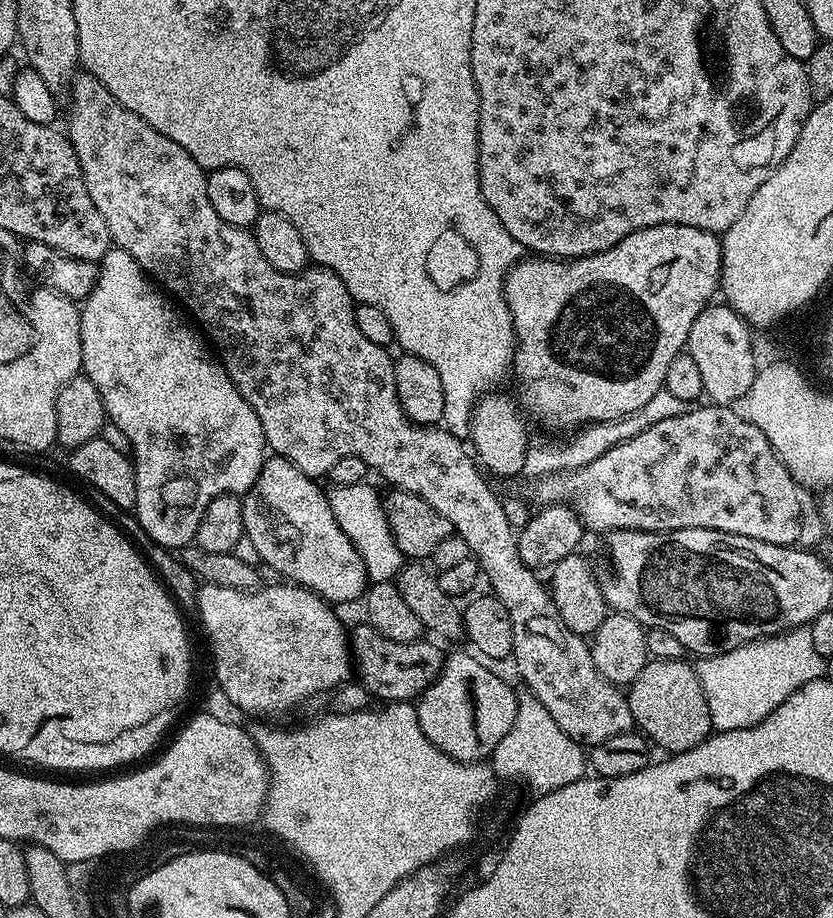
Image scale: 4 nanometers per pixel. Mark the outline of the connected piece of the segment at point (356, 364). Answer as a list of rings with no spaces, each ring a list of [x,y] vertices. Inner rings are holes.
[[[77,75],[70,85],[68,98],[66,135],[78,154],[78,162],[82,170],[82,178],[86,182],[86,190],[90,194],[90,202],[94,202],[94,206],[98,206],[98,214],[102,214],[102,218],[106,218],[106,226],[112,235],[113,245],[126,250],[126,254],[130,254],[130,258],[134,258],[134,262],[138,262],[141,270],[151,277],[169,297],[179,301],[183,311],[199,325],[203,335],[210,341],[215,355],[224,365],[224,372],[234,382],[238,394],[242,394],[242,398],[246,398],[246,402],[250,402],[250,410],[254,410],[254,414],[258,414],[258,422],[262,422],[265,445],[275,455],[290,461],[295,468],[302,470],[302,474],[313,478],[327,477],[330,466],[334,466],[334,462],[338,462],[338,458],[346,458],[350,454],[355,454],[356,457],[362,458],[362,462],[368,464],[369,469],[375,475],[377,472],[382,479],[389,480],[393,489],[414,494],[418,498],[422,498],[422,502],[430,502],[430,506],[434,506],[434,510],[438,510],[438,514],[442,514],[442,518],[447,518],[452,523],[455,535],[464,539],[469,553],[480,565],[483,579],[485,581],[488,579],[488,584],[492,587],[489,588],[491,595],[496,596],[498,602],[502,602],[502,606],[506,606],[506,614],[510,614],[510,630],[514,630],[511,659],[516,660],[516,668],[520,671],[521,678],[524,679],[523,687],[536,696],[538,702],[549,711],[551,718],[554,718],[554,722],[562,728],[565,734],[576,740],[581,746],[601,744],[606,742],[606,738],[614,738],[614,734],[633,731],[634,725],[627,695],[617,685],[611,684],[606,678],[602,678],[602,674],[598,674],[598,666],[594,666],[589,641],[585,637],[574,634],[574,630],[570,630],[566,626],[566,622],[562,622],[562,618],[552,601],[549,585],[545,581],[543,584],[536,577],[539,576],[537,569],[526,566],[526,562],[522,562],[520,546],[517,537],[514,535],[514,529],[510,526],[510,522],[506,522],[503,499],[499,495],[496,497],[495,490],[488,485],[489,477],[482,471],[481,465],[474,459],[473,453],[466,447],[465,441],[461,437],[450,434],[448,429],[443,426],[416,424],[402,410],[402,406],[398,402],[398,390],[394,386],[393,357],[391,355],[388,357],[388,354],[390,354],[388,348],[374,346],[374,342],[366,342],[364,335],[359,332],[358,322],[354,322],[356,304],[350,290],[346,290],[342,278],[338,278],[338,274],[334,274],[330,269],[319,266],[309,266],[304,271],[297,273],[274,270],[274,266],[270,266],[270,262],[266,262],[266,258],[262,258],[262,250],[258,250],[258,242],[252,237],[249,229],[230,226],[230,222],[222,222],[222,218],[218,218],[218,214],[214,214],[214,206],[210,206],[210,198],[206,194],[208,177],[205,169],[200,168],[198,162],[194,162],[194,158],[190,158],[190,154],[186,154],[186,150],[182,150],[182,146],[178,146],[178,142],[166,138],[166,134],[154,130],[154,126],[150,126],[142,118],[138,118],[138,114],[123,108],[114,98],[114,94],[110,94],[110,90],[106,90],[106,86],[102,86],[102,82],[98,82],[96,76]]]

